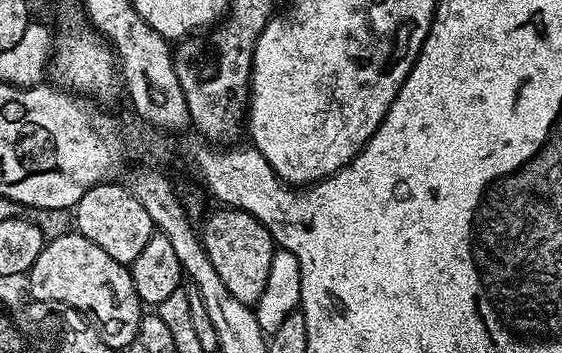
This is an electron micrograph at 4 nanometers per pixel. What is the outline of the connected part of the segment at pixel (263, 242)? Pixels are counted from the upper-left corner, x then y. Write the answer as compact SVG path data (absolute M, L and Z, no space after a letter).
M216 209L204 223L202 242L214 265L218 277L226 284L226 289L238 297L238 301L254 305L266 289L266 277L270 275L270 261L274 244L272 235L250 212L235 209Z

